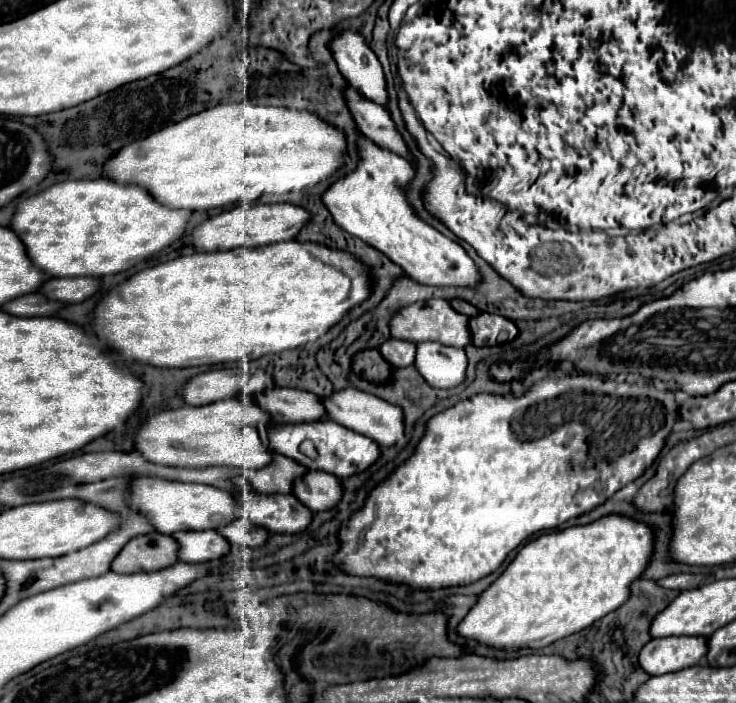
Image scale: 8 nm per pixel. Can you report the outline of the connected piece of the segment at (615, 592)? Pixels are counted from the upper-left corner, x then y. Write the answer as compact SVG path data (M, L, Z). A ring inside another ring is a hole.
M622 513L604 515L588 525L574 525L560 531L542 533L538 539L526 543L514 561L504 569L504 573L484 593L480 593L478 603L460 623L458 633L464 639L476 639L498 649L540 649L566 635L582 631L630 599L630 585L638 581L650 565L654 541L654 527Z

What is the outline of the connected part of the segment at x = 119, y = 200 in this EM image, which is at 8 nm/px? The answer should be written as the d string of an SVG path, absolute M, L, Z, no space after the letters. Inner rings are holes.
M82 179L82 181L56 183L32 197L22 199L16 207L10 229L14 229L18 237L22 239L22 243L26 245L26 251L32 263L36 263L36 267L40 267L48 275L52 277L84 277L84 275L104 277L104 275L126 271L132 265L172 245L178 237L184 235L190 217L192 217L190 209L164 207L140 185L122 185L110 179Z

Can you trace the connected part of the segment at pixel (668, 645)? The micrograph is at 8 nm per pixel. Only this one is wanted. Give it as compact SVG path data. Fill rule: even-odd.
M660 637L652 639L642 649L642 667L650 675L674 673L686 667L694 667L704 661L708 653L708 639L698 637Z

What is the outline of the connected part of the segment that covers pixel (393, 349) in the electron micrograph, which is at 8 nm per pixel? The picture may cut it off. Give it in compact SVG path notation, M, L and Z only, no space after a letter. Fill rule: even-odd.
M388 339L380 347L382 357L392 363L392 367L410 367L416 359L416 345L414 343L402 343L398 339Z

